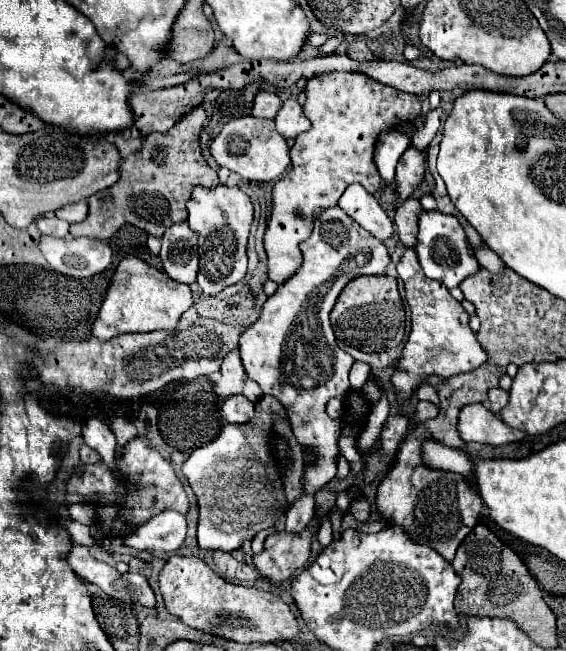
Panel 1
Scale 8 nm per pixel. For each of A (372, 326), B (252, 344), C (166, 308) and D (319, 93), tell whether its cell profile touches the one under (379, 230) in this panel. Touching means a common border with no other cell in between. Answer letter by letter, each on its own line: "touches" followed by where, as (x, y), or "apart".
A: apart
B: touches (359, 223)
C: apart
D: touches (359, 184)

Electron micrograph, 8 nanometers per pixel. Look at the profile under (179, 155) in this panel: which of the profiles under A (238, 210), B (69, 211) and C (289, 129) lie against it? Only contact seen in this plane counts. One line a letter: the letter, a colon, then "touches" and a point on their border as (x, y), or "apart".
A: touches (192, 192)
B: touches (85, 217)
C: apart

